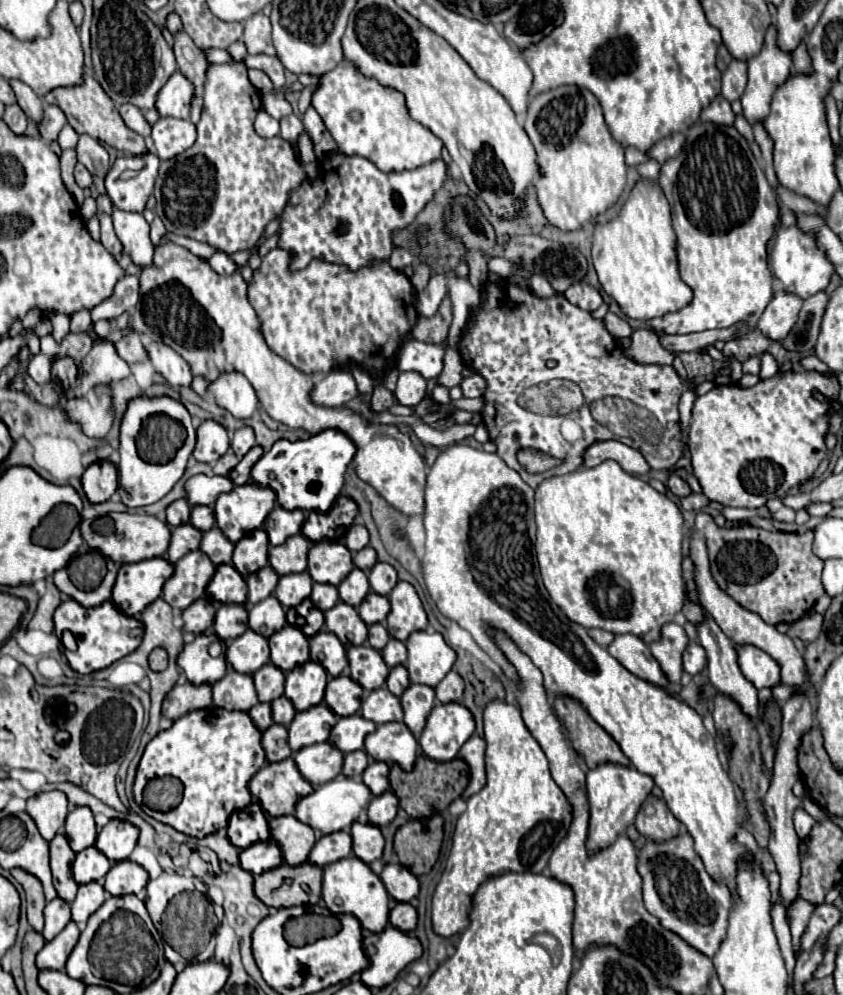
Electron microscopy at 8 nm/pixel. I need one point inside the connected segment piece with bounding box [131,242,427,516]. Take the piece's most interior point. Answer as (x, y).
(207, 318)

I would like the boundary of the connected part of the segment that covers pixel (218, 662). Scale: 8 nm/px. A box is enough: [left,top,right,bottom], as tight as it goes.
[177,634,227,686]

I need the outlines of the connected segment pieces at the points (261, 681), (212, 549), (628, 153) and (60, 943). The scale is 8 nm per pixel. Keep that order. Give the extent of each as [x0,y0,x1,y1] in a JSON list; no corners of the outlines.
[[253,664,285,702],[199,528,233,566],[625,148,649,166],[37,922,79,970]]

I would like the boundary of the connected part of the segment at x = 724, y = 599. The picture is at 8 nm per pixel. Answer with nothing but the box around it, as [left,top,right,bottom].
[689,532,807,684]

